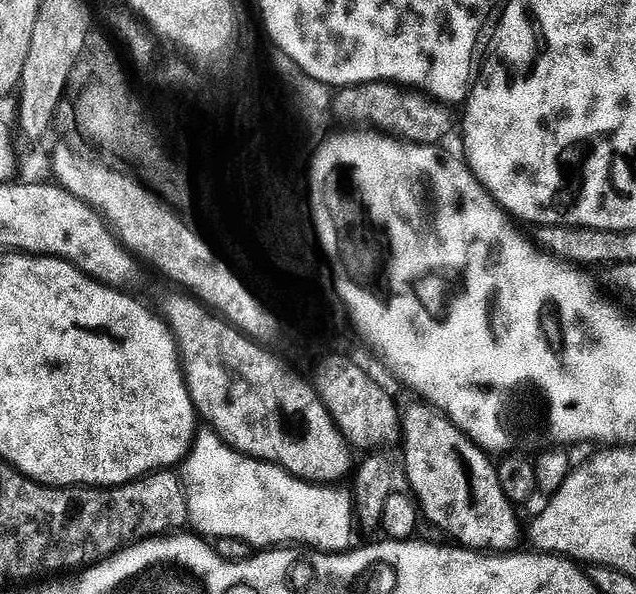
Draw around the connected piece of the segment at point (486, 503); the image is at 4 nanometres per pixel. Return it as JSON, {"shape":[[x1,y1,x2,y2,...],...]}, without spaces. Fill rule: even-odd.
{"shape":[[417,404,414,410,404,411,403,414,403,445,405,444,405,474,409,477,409,486,412,493,415,495,416,501,419,503,420,513,430,523,430,527,441,530,447,535,454,543,460,544,462,547,475,550,478,552,513,552,518,549,517,541,521,538,521,526,517,523,518,511,515,509,509,497,503,492,503,488,500,484,500,476,498,474,498,467,489,463,490,455,486,451,482,450,476,442,470,440,469,435,465,434,458,426,449,421,444,414,430,408,425,404]]}

